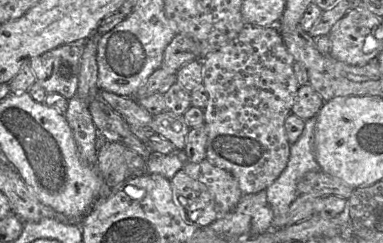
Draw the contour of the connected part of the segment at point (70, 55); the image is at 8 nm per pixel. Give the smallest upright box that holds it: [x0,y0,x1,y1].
[29,40,86,99]

